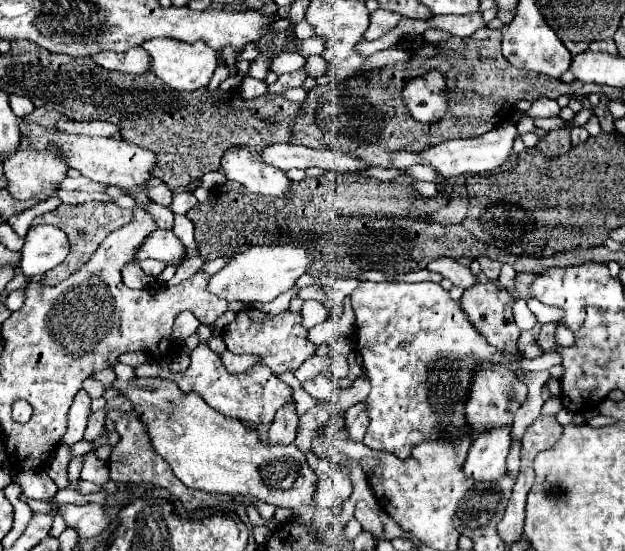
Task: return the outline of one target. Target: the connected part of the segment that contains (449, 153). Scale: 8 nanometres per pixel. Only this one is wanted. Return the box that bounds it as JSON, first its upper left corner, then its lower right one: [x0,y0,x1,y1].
[392,125,516,177]

